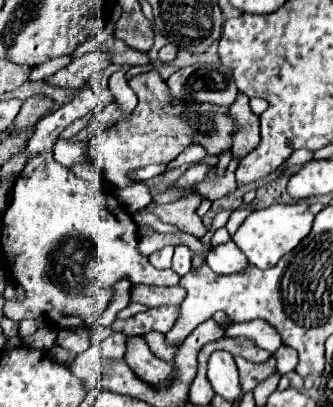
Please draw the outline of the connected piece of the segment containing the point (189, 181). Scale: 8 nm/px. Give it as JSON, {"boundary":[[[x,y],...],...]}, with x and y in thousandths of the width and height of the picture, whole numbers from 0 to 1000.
{"boundary":[[[577,405],[577,410],[541,435],[541,445],[529,450],[529,459],[541,459],[541,464],[571,464],[583,450],[607,445],[607,440],[619,435],[619,425],[625,425],[625,410],[619,410],[619,405]]]}

